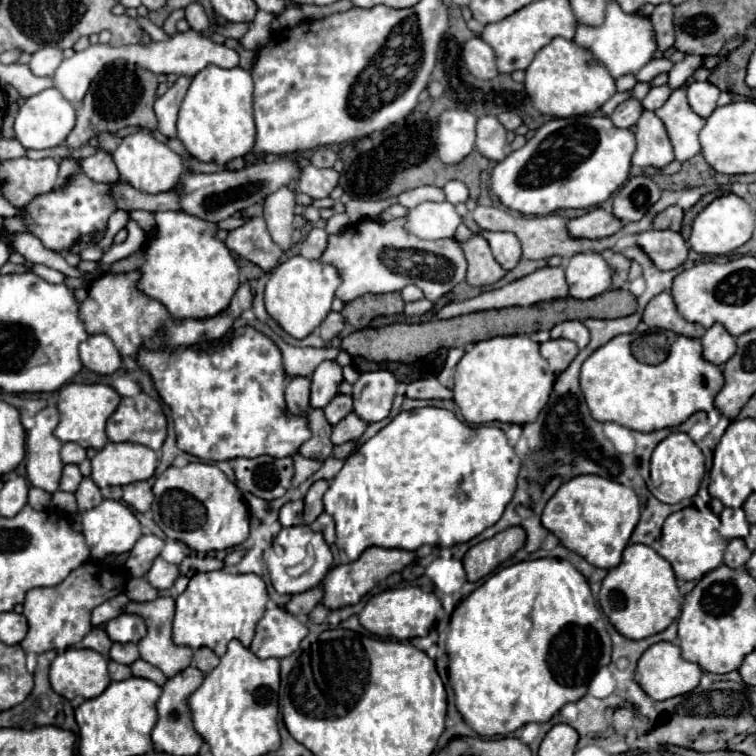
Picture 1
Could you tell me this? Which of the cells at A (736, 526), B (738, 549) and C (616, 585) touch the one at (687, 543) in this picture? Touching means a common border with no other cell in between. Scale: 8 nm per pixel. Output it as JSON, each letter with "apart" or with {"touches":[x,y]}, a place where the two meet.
{"A":{"touches":[721,534]},"B":{"touches":[724,551]},"C":{"touches":[668,562]}}

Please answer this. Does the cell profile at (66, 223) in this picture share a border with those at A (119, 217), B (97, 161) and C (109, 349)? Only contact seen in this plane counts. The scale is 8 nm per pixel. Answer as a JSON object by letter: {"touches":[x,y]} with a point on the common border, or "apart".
{"A":{"touches":[108,219]},"B":{"touches":[94,181]},"C":"apart"}

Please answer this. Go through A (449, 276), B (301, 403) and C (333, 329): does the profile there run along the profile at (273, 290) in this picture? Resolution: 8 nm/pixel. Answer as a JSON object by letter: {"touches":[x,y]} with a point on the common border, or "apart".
{"A":{"touches":[336,272]},"B":"apart","C":{"touches":[323,320]}}

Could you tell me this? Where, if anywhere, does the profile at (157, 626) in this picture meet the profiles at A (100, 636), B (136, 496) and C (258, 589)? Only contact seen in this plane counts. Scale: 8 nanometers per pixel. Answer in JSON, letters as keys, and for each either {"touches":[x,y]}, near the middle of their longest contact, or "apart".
{"A":"apart","B":"apart","C":{"touches":[171,630]}}

